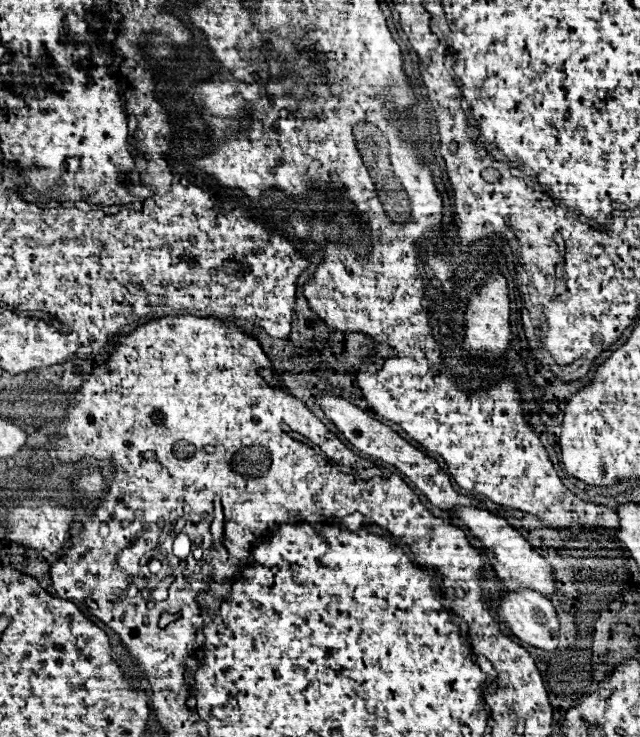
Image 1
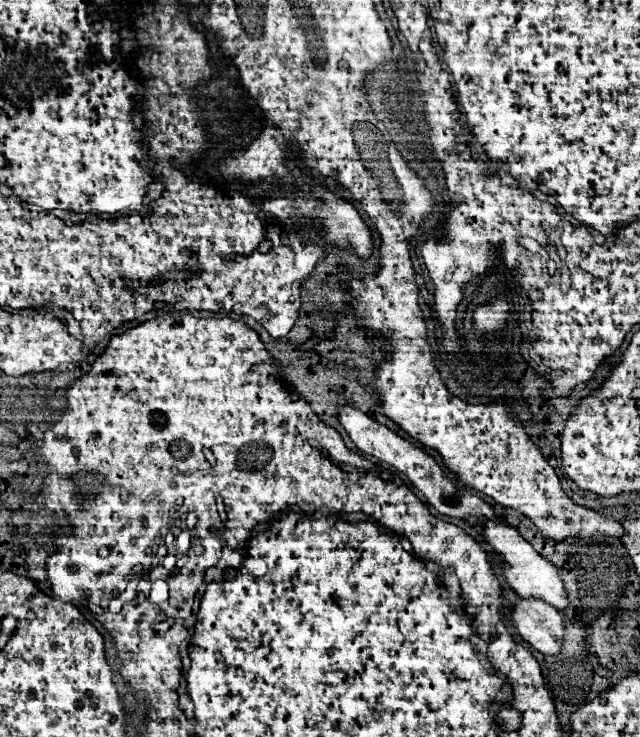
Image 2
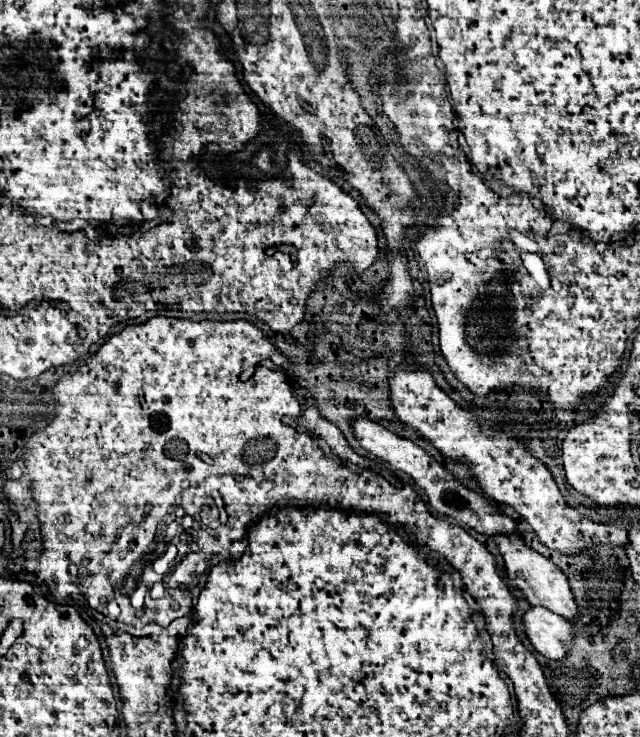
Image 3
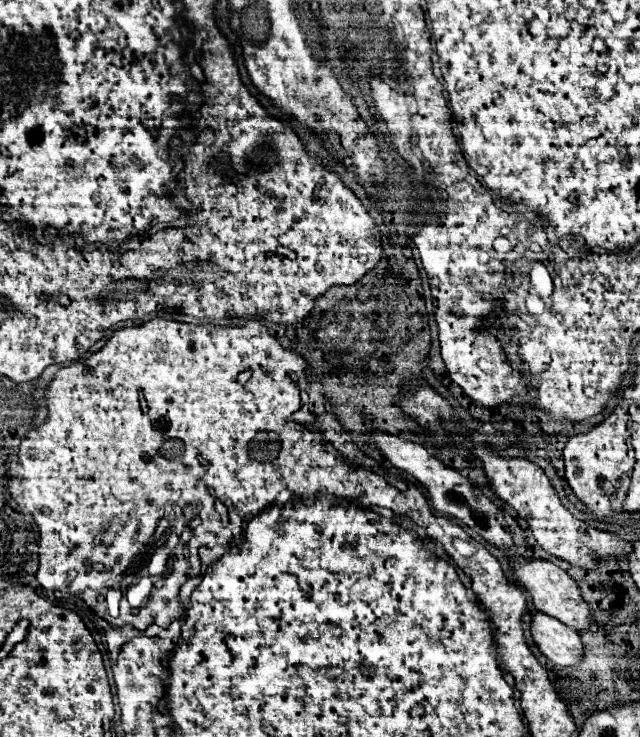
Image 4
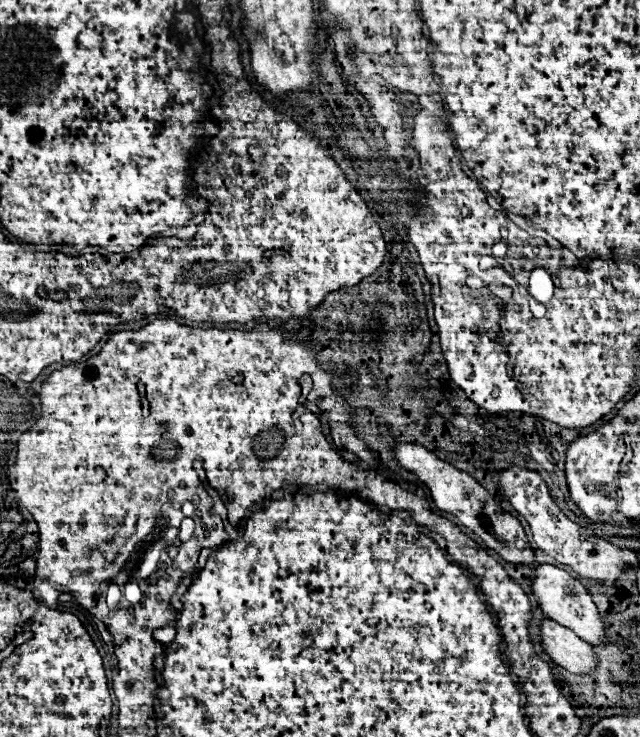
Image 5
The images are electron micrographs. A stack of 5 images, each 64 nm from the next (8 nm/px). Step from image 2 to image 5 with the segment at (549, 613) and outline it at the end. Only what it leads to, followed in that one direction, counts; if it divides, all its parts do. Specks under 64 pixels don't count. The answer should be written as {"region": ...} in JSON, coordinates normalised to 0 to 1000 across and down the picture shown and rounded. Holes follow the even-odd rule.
{"region":[[[859,839],[844,841],[844,871],[850,885],[894,915],[919,915],[931,904],[925,877]]]}

